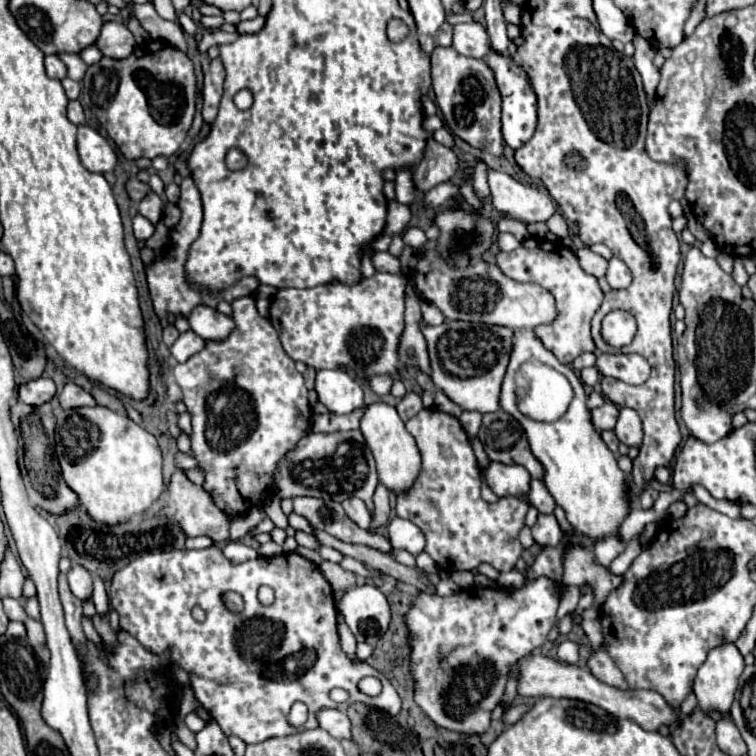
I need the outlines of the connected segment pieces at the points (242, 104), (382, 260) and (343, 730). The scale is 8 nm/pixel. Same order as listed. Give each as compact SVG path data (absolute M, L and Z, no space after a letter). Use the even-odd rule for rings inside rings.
M243 89L235 95L234 102L239 109L246 110L253 103L253 95L248 89Z
M376 252L374 254L374 268L378 272L400 274L400 260L396 256L392 256L390 252Z
M322 708L316 714L320 728L324 728L330 736L342 740L342 738L350 738L350 720L346 716L346 712L336 710L336 708Z

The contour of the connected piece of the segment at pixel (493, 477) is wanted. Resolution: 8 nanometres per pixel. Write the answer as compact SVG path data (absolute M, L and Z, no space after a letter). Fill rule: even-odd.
M490 462L488 466L484 466L482 476L496 496L522 496L528 492L532 480L524 466L506 466L500 462Z

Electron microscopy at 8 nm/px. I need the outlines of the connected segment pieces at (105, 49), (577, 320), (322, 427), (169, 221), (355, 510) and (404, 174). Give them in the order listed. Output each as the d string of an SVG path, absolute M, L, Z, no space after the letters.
M106 22L102 26L102 32L96 40L98 50L108 58L126 58L134 50L134 36L126 28L126 24L118 22Z
M529 237L520 242L520 246L512 252L500 252L496 256L496 262L500 270L518 282L534 282L544 288L548 288L556 296L558 304L558 318L550 326L536 326L534 332L542 340L542 344L562 362L570 364L576 356L582 352L594 352L594 340L590 334L590 322L592 316L598 312L602 304L602 290L598 286L598 280L590 274L584 274L584 270L578 264L578 258L574 252L560 244L554 244L550 248L543 249L540 238Z
M354 410L354 414L344 414L344 416L338 416L338 414L314 414L310 418L312 422L312 432L320 432L320 434L332 434L332 432L340 432L340 430L352 430L352 428L358 428L360 424L360 416L362 416L362 410Z
M166 204L166 208L164 208L164 224L168 228L174 228L180 222L180 218L182 218L180 208L176 204Z
M348 498L348 500L344 500L342 502L342 506L344 506L344 510L346 510L346 514L358 524L358 526L362 526L362 528L370 528L370 522L372 522L372 518L370 518L370 512L368 512L368 508L366 508L366 504L360 500L360 498Z
M401 169L396 172L395 199L406 205L411 205L416 200L416 188L413 185L410 170Z

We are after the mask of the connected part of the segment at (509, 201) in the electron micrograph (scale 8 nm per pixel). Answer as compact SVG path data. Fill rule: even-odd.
M488 172L492 206L508 218L530 222L546 222L556 212L556 202L548 192L520 184L504 172Z

